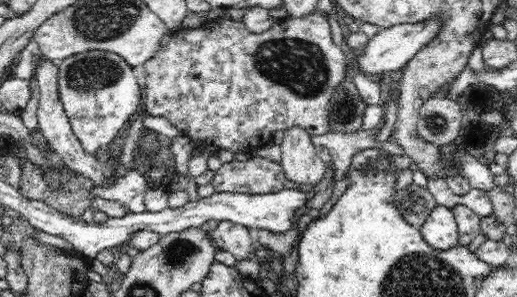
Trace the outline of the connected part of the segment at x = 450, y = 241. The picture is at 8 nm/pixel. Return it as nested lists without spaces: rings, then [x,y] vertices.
[[[436,204],[419,231],[429,245],[440,250],[448,250],[459,244],[458,224],[454,218],[455,215],[451,208]]]

